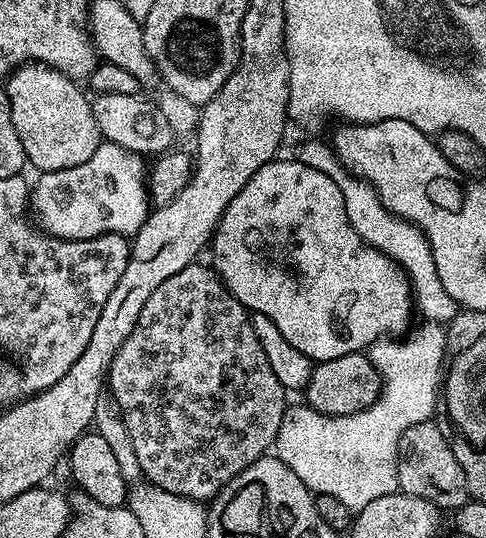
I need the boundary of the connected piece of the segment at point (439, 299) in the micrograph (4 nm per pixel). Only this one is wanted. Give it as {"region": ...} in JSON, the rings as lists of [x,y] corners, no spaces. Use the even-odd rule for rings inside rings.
{"region":[[[304,140],[293,152],[291,159],[309,164],[314,170],[322,170],[342,190],[342,198],[346,206],[346,214],[350,226],[367,244],[372,244],[380,252],[385,252],[391,260],[395,260],[404,273],[408,276],[408,282],[412,286],[415,307],[424,315],[428,322],[450,322],[456,316],[458,305],[450,294],[442,286],[438,278],[438,270],[434,266],[434,254],[428,245],[428,239],[423,232],[412,223],[411,220],[403,220],[401,216],[391,212],[380,201],[380,195],[372,189],[371,184],[359,175],[353,174],[336,155],[331,143],[323,144],[320,140]]]}

